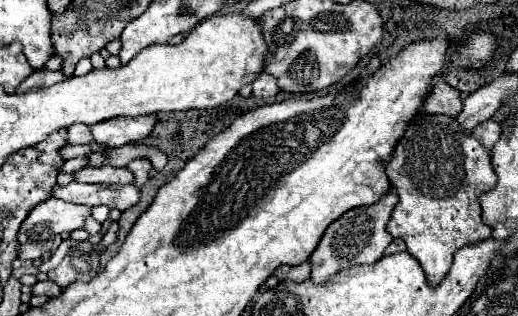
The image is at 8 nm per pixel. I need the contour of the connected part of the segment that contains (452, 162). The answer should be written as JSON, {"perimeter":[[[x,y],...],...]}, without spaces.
{"perimeter":[[[422,112],[398,142],[386,174],[400,198],[388,232],[406,242],[408,252],[420,262],[428,286],[436,288],[448,274],[456,250],[488,240],[492,234],[492,228],[480,218],[478,204],[478,196],[496,182],[490,154],[474,136],[464,136],[456,118]]]}

